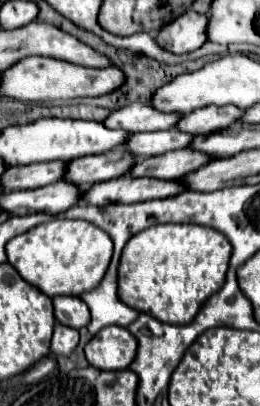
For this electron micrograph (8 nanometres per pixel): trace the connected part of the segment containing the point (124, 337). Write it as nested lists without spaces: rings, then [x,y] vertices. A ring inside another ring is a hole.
[[[118,326],[102,328],[84,348],[86,360],[98,370],[124,370],[136,356],[136,338]]]

